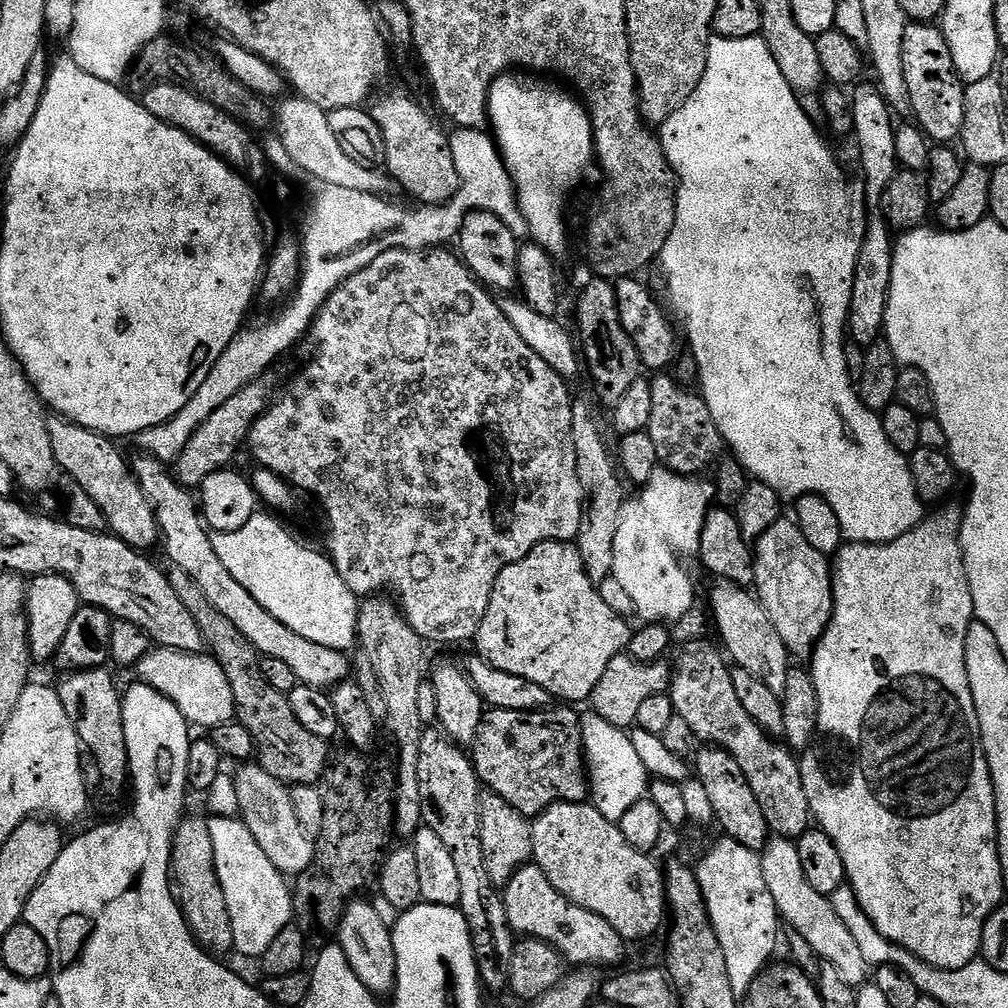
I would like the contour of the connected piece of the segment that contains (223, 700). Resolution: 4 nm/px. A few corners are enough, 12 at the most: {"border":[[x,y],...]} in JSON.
{"border":[[153,647],[134,672],[211,730],[236,715],[211,655]]}

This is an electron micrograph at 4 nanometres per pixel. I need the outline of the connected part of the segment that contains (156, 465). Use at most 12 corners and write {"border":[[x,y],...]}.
{"border":[[147,454],[132,472],[170,563],[306,686],[349,679],[349,657],[282,626],[222,566],[197,497]]}

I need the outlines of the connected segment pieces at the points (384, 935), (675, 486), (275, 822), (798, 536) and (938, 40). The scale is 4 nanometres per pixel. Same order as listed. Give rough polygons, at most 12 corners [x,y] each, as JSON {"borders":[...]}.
{"borders":[[[357,898],[338,943],[366,990],[384,998],[398,983],[392,928]],[[661,466],[620,510],[612,575],[644,622],[680,620],[712,488]],[[258,762],[234,772],[239,819],[295,878],[316,857],[289,785]],[[792,518],[754,541],[754,595],[789,657],[832,617],[832,570]],[[932,22],[902,34],[911,115],[929,141],[959,141],[964,89]]]}

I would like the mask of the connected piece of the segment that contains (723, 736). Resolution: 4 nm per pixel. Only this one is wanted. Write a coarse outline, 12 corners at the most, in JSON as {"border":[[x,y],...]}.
{"border":[[713,644],[681,646],[674,710],[742,766],[769,829],[810,827],[797,757],[746,714]]}

